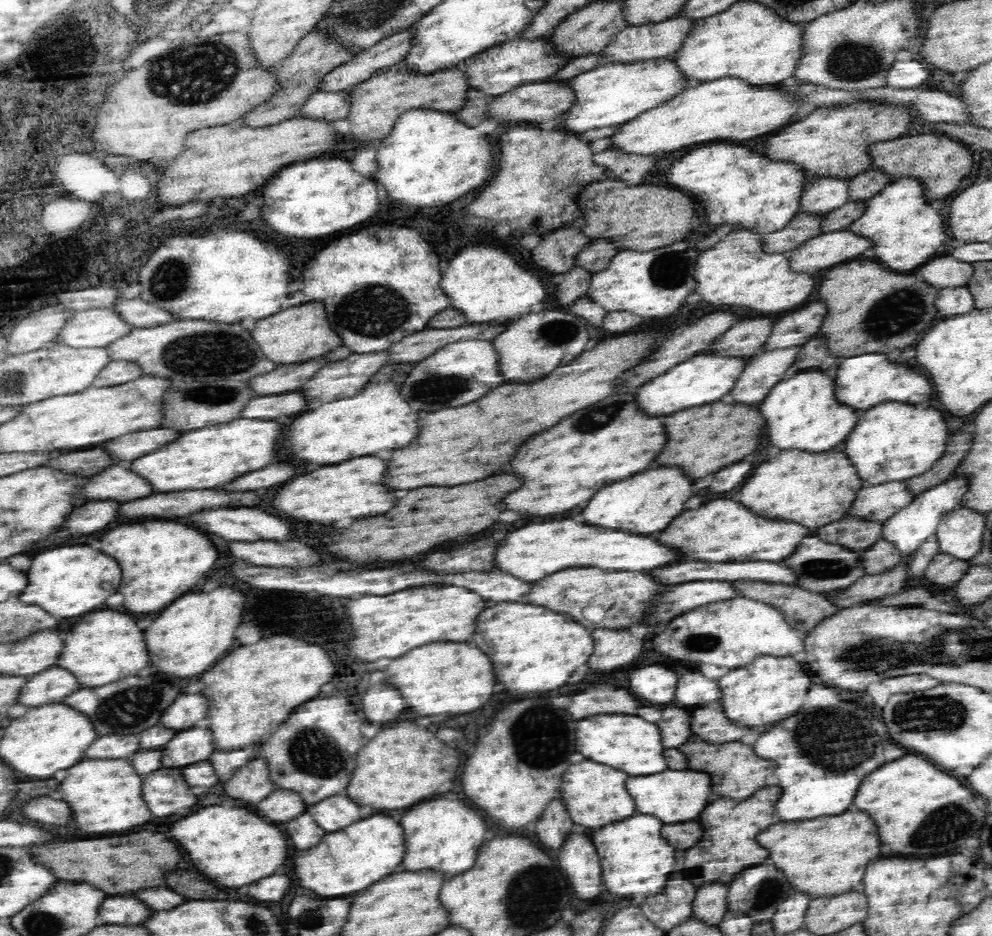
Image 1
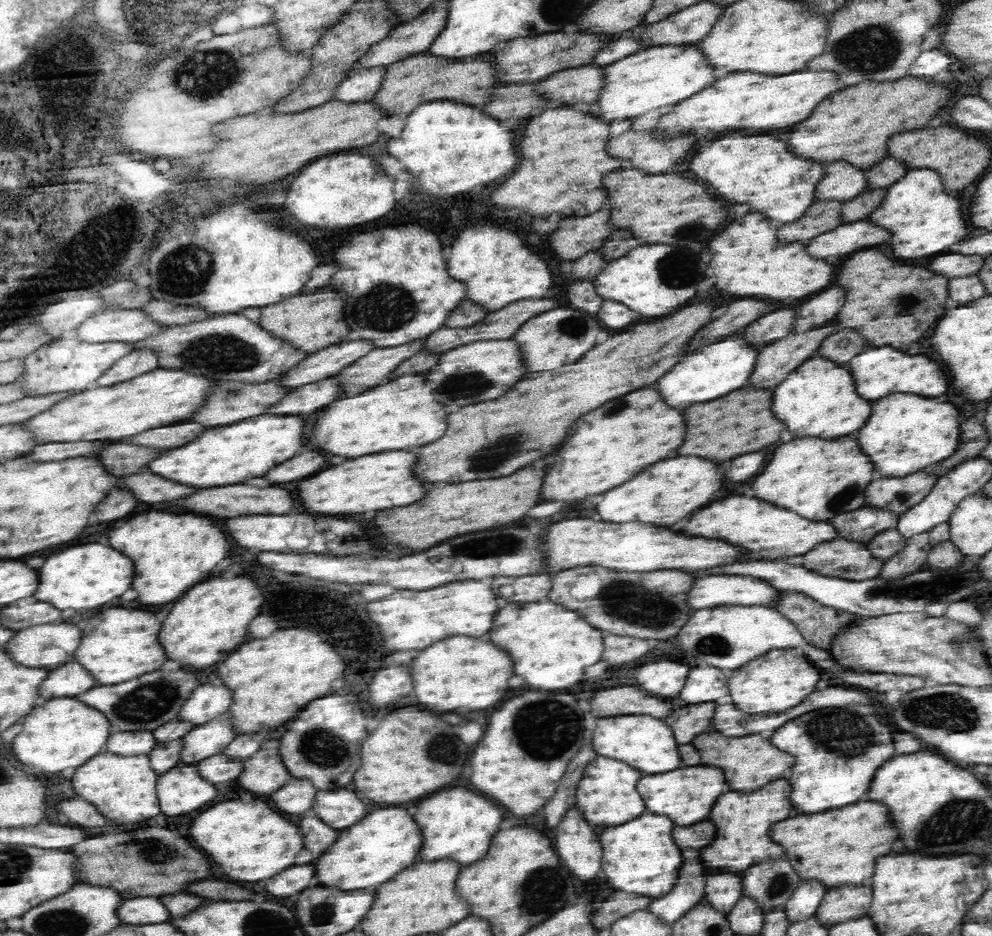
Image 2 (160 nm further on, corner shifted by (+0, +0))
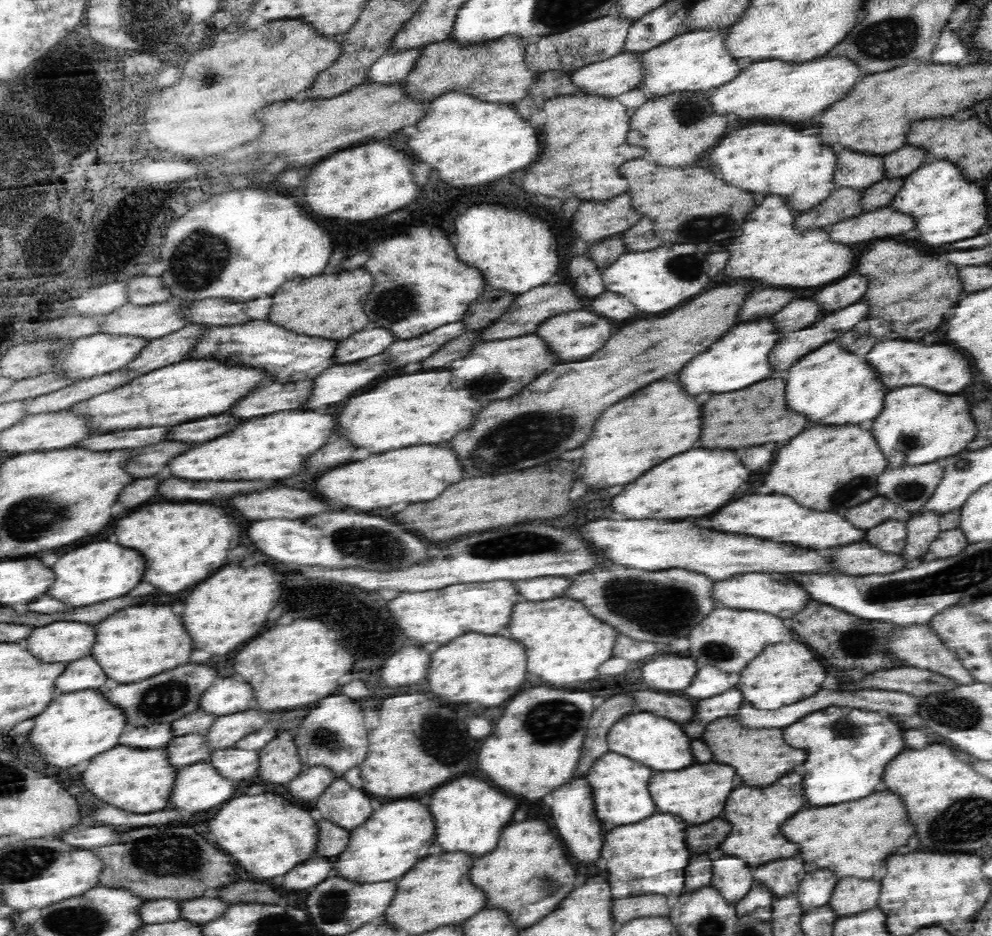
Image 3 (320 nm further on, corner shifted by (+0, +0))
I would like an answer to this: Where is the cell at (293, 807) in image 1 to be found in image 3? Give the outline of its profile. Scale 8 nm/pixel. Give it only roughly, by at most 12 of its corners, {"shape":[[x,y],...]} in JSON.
{"shape":[[304,766],[288,784],[298,802],[316,800],[336,779],[324,766]]}

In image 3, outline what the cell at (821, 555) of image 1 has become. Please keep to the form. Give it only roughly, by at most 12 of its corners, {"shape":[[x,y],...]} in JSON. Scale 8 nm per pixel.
{"shape":[[867,540],[834,548],[842,574],[892,574],[909,566]]}

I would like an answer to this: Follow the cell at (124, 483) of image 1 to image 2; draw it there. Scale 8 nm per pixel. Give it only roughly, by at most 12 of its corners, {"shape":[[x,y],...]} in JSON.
{"shape":[[144,472],[120,478],[142,502],[170,502],[198,490]]}

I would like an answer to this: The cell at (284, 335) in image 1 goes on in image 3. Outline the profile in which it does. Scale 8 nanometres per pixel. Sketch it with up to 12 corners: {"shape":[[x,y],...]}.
{"shape":[[362,268],[288,281],[267,320],[342,340],[370,322]]}

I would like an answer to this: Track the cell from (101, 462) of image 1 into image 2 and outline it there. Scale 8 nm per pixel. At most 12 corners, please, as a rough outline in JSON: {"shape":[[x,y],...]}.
{"shape":[[120,442],[98,456],[110,474],[144,470],[158,450]]}

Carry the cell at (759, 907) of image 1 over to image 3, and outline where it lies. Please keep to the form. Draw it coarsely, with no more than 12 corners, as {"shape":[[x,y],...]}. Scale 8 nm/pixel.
{"shape":[[800,854],[752,868],[774,899],[795,893],[804,876]]}

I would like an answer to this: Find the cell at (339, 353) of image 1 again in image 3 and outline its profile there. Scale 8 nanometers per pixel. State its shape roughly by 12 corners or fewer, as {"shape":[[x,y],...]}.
{"shape":[[360,330],[334,350],[340,365],[384,352],[394,334]]}

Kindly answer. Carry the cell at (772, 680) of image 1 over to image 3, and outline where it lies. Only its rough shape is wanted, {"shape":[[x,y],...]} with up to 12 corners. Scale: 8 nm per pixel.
{"shape":[[798,639],[768,646],[738,688],[776,710],[822,688],[824,666]]}

